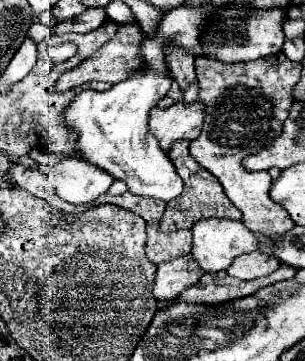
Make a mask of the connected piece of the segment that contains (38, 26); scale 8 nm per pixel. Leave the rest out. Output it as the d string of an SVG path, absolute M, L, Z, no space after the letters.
M34 22L34 24L28 28L28 36L32 36L34 44L40 44L40 40L44 40L48 34L50 34L50 30L48 30L42 22Z

